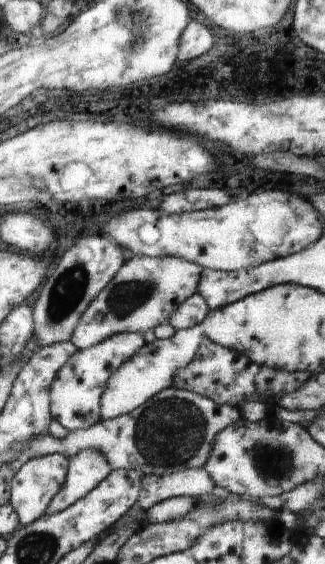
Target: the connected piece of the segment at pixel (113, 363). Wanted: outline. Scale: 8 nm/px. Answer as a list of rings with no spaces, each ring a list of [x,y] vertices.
[[[124,333],[107,341],[82,350],[71,358],[62,370],[52,389],[52,408],[55,420],[60,421],[69,431],[89,429],[102,420],[103,396],[111,378],[132,360],[146,343],[143,334]]]

